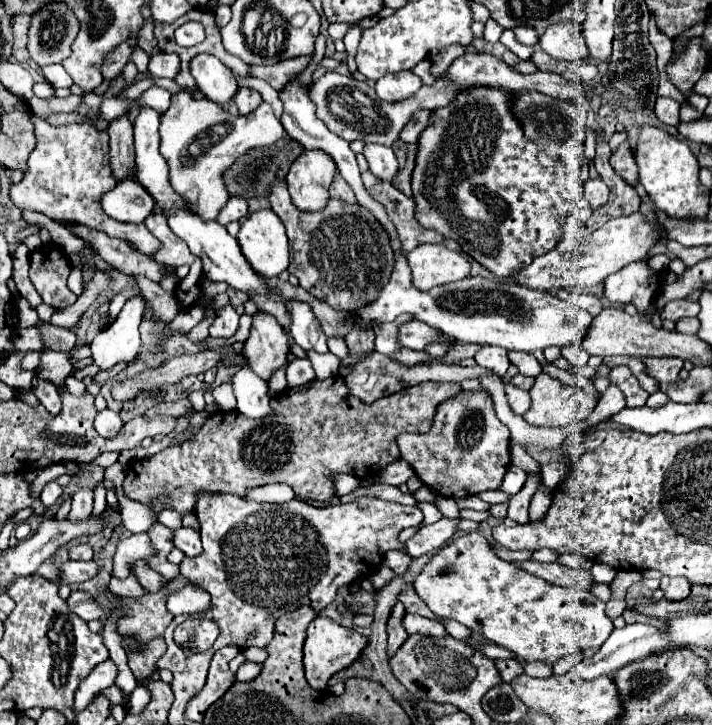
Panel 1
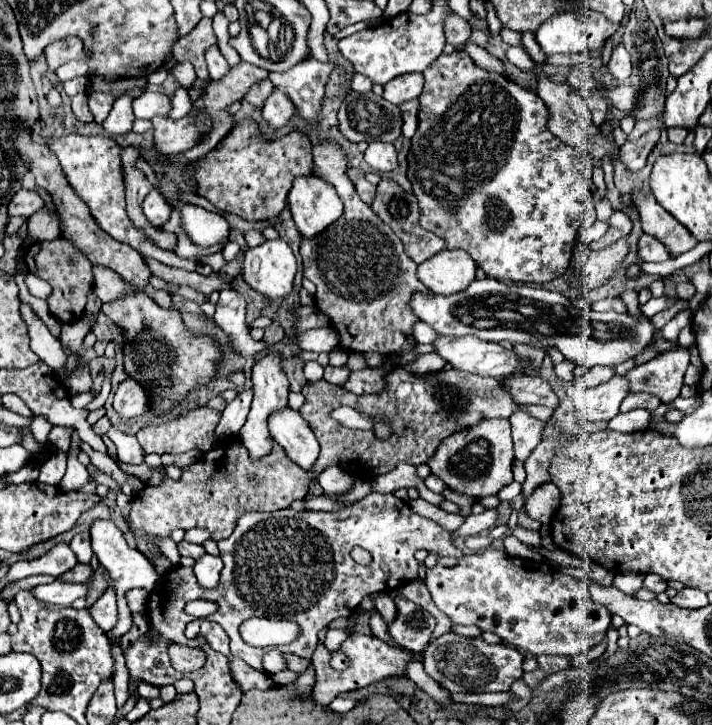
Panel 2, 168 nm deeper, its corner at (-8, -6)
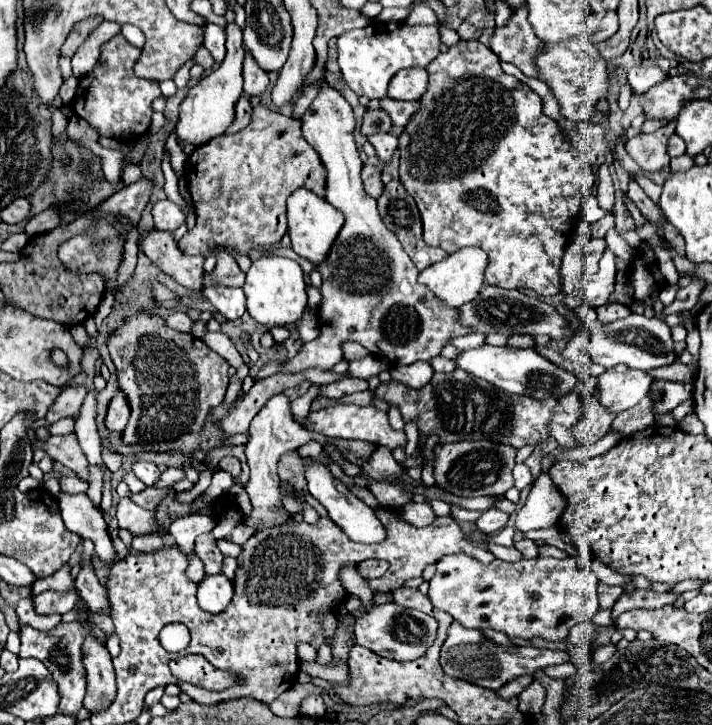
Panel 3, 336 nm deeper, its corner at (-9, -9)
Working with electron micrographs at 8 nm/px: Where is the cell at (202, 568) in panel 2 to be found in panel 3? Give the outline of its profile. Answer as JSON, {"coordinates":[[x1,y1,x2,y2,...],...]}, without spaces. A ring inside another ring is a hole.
{"coordinates":[[224,574,206,576,206,582,198,586,198,606,208,614,224,612,230,606,232,596,234,596,234,588]]}

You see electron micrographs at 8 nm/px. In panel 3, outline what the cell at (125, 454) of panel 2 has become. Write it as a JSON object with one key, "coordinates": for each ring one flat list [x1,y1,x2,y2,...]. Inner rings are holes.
{"coordinates":[[136,462,132,466,132,472,146,484,146,486,154,486,160,476,162,476,162,470,156,466,156,464,150,464,150,462]]}

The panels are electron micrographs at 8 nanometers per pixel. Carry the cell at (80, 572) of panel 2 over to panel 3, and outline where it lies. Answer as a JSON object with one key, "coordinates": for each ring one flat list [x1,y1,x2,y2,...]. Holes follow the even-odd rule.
{"coordinates":[[42,592,32,596,36,614,66,614,76,606,76,592,74,594,58,594,58,592]]}

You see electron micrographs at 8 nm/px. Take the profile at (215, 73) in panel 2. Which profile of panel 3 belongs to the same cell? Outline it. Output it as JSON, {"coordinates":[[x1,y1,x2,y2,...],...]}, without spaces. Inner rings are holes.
{"coordinates":[[206,24,204,26,204,46,208,48,208,52,212,54,212,58,216,62,222,62,224,54,226,54,226,48,224,48,224,42,226,42,226,32,222,26,218,24]]}

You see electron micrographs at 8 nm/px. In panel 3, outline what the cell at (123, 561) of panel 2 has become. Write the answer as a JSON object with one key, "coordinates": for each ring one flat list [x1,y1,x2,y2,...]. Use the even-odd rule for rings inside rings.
{"coordinates":[[58,494,58,506,62,520,70,532,78,532,82,538,90,538,94,542,94,550,102,560,108,564,114,562,114,548,112,540,104,522,104,516,86,494]]}

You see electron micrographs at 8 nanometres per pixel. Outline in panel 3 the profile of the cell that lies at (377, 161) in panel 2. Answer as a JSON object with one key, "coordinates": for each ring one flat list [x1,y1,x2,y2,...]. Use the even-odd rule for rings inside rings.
{"coordinates":[[378,132,378,134,370,136,370,138,368,138,368,142,376,148,378,158,380,158,382,162,384,162,384,160,390,160,392,152,394,152,394,150,396,150,396,146,398,146,398,138,396,138,396,136,392,136,390,132]]}

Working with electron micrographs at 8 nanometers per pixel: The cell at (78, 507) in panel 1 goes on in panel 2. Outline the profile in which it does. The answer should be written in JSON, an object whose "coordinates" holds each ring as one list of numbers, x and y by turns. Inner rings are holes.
{"coordinates":[[77,533,69,547,73,549,73,553,77,555,79,563,89,563,91,561,91,555,93,555,93,549,91,548,91,539,89,533]]}

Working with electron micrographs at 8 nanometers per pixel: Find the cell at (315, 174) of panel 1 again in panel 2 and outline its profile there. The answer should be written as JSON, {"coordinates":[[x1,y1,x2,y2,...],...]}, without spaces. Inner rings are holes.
{"coordinates":[[317,175,295,177,287,201,297,231,305,237,321,233,343,215,343,203,335,187]]}

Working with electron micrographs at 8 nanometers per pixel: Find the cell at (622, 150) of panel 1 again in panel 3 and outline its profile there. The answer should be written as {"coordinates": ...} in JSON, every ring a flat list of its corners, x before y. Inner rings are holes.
{"coordinates":[[668,122,660,130,652,134,638,134,626,140,628,154,638,162,638,166,646,172,656,172,668,166,670,156,666,154,666,142,674,134,676,122]]}

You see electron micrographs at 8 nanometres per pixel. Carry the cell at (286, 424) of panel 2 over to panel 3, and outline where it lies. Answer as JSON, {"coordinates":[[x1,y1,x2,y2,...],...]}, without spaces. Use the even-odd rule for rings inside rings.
{"coordinates":[[314,462,306,464,306,480,308,480,308,492,326,508,328,518,338,528,342,528,342,532,350,540,360,544,380,544,386,540,386,528,382,526,382,522,378,522,376,512,370,506,366,506,358,496,354,496,340,480,336,480,326,466]]}

